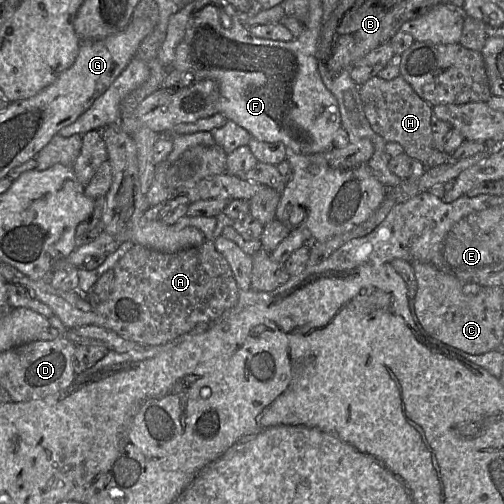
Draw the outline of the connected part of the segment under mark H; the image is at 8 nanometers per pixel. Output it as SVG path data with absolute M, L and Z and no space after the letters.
M400 75L392 80L383 80L374 76L357 88L357 106L361 104L362 112L371 129L381 136L385 142L401 145L403 152L411 159L421 162L426 169L448 160L446 153L437 153L433 148L431 130L432 106L420 98L413 88Z

